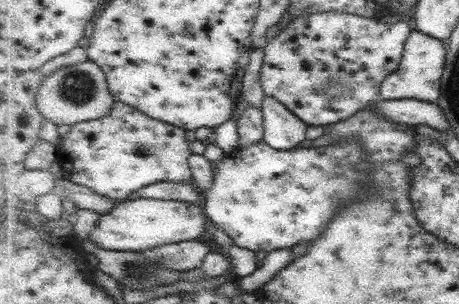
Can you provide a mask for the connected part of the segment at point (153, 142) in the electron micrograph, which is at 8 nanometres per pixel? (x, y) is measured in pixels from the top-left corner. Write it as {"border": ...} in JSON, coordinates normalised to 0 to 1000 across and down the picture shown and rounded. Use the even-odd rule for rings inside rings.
{"border":[[[255,332],[246,368],[229,388],[185,398],[157,414],[157,428],[137,451],[131,474],[129,530],[139,539],[144,586],[176,609],[194,612],[216,638],[251,661],[268,664],[290,632],[309,628],[320,612],[351,595],[399,602],[423,599],[423,569],[414,539],[414,464],[407,461],[407,424],[375,405],[333,388],[296,349]]]}

